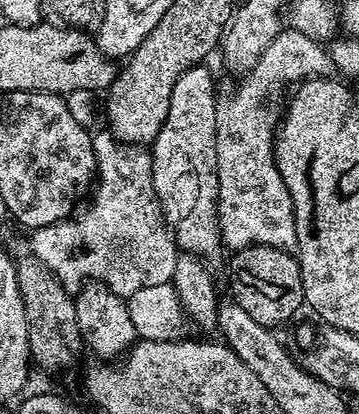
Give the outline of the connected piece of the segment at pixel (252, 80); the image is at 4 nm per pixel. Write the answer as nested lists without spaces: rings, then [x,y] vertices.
[[[282,29],[276,38],[264,50],[250,71],[241,76],[238,88],[227,99],[221,100],[218,108],[218,132],[216,149],[218,150],[218,225],[222,232],[223,244],[232,247],[235,252],[246,247],[270,246],[278,250],[293,252],[298,247],[296,221],[294,220],[293,199],[288,185],[281,176],[275,159],[275,138],[280,126],[280,116],[284,111],[282,90],[289,83],[298,85],[303,80],[329,76],[332,60],[329,50],[312,36],[293,29]]]

